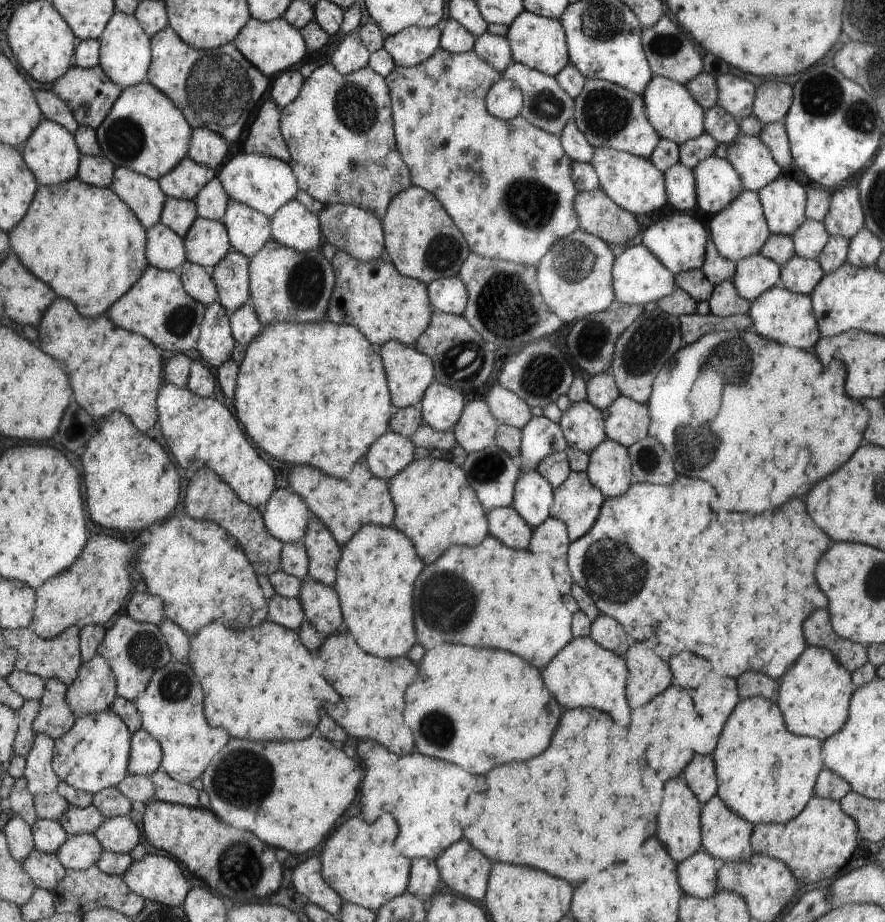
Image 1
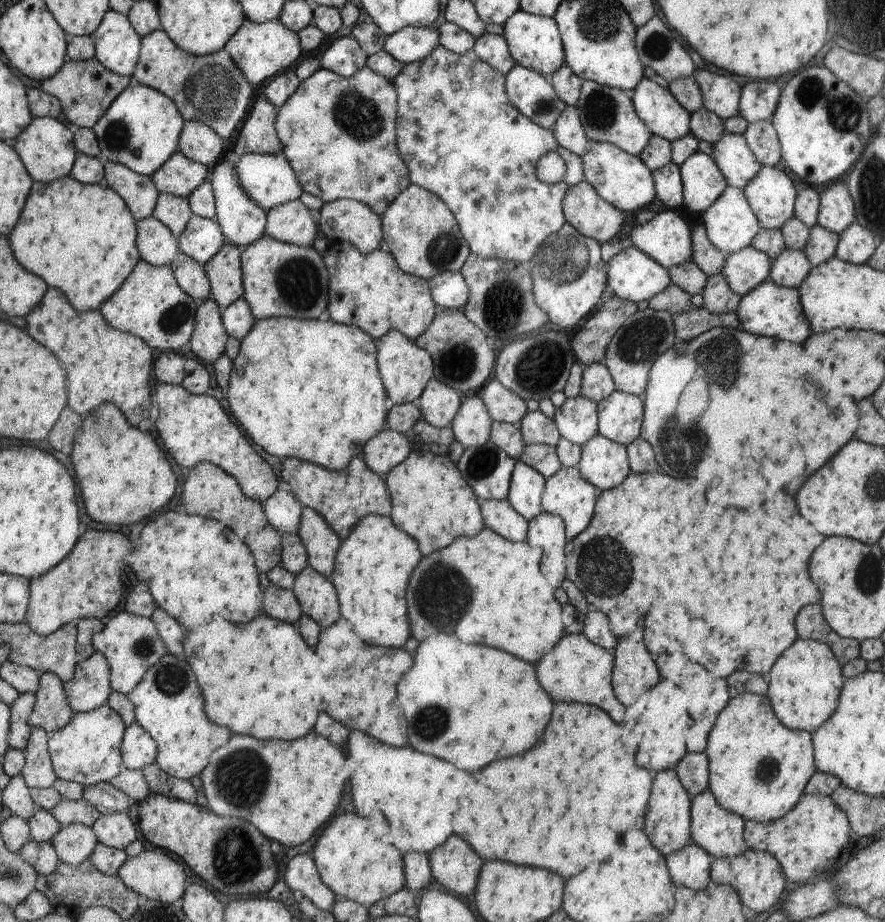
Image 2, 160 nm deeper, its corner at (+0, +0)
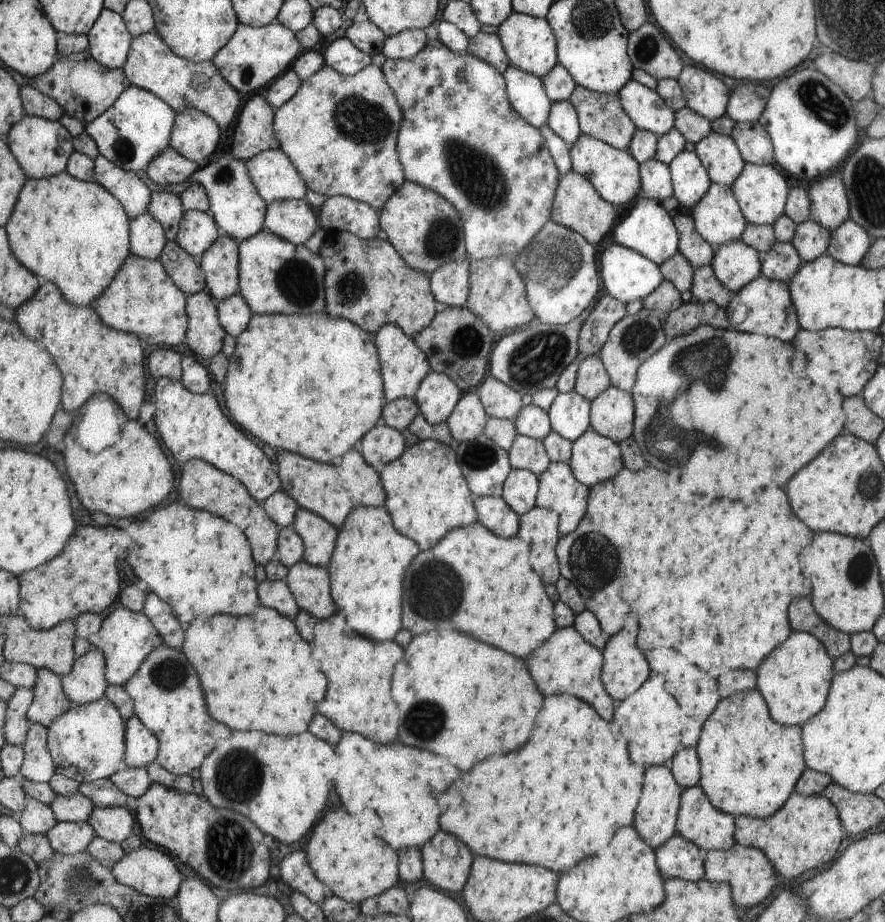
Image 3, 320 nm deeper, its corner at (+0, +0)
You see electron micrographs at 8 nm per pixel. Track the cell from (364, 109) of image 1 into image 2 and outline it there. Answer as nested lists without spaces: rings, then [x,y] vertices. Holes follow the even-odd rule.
[[[367,66],[357,70],[351,77],[343,77],[334,71],[320,67],[312,76],[301,81],[301,86],[292,94],[288,101],[282,105],[277,111],[276,129],[280,136],[282,146],[282,154],[288,159],[291,167],[296,173],[300,186],[307,190],[310,194],[318,196],[323,202],[335,201],[336,199],[354,199],[355,201],[366,203],[366,206],[372,208],[379,216],[389,208],[389,205],[396,200],[397,196],[408,186],[409,181],[408,169],[397,147],[396,134],[396,115],[397,115],[397,92],[394,85],[381,74],[376,74]]]

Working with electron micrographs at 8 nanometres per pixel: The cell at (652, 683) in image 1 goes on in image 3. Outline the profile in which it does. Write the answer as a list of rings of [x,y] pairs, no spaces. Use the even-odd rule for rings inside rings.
[[[630,614],[625,618],[625,626],[622,627],[615,635],[612,635],[606,641],[604,651],[605,664],[602,665],[601,679],[605,685],[605,689],[614,700],[624,700],[633,692],[642,686],[643,682],[652,674],[649,667],[649,661],[645,657],[645,653],[637,646],[638,622],[636,616]]]

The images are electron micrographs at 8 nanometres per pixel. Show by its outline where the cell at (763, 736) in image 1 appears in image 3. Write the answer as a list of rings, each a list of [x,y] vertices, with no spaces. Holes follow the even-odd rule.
[[[754,688],[747,691],[737,692],[721,698],[720,702],[716,705],[714,712],[703,722],[702,732],[700,733],[698,744],[695,746],[698,758],[700,760],[701,778],[698,781],[698,786],[702,788],[708,800],[712,803],[714,808],[721,810],[725,813],[737,816],[758,817],[759,819],[768,818],[774,811],[777,811],[785,802],[786,799],[795,791],[796,781],[800,775],[806,770],[807,766],[803,757],[803,740],[801,727],[799,726],[784,726],[778,724],[771,716],[764,698]]]

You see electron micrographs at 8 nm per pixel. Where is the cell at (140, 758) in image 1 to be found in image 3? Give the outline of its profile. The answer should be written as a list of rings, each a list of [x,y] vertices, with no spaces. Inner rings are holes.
[[[136,715],[126,720],[125,763],[128,767],[146,767],[157,760],[160,740]]]

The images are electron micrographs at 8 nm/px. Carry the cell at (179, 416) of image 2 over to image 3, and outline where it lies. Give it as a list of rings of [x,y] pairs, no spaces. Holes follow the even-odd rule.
[[[171,378],[157,379],[155,387],[154,402],[156,411],[153,414],[152,421],[155,424],[155,430],[158,432],[162,442],[166,443],[166,448],[170,450],[171,456],[184,464],[190,459],[200,459],[218,467],[218,470],[238,479],[259,503],[273,496],[280,491],[280,474],[276,474],[274,464],[268,460],[268,456],[262,452],[258,444],[254,444],[220,408],[216,402],[216,397],[210,396],[210,393],[200,394],[190,391],[181,381]]]

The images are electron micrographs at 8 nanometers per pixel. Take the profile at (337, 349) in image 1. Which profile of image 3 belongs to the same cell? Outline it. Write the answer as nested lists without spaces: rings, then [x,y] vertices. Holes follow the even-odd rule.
[[[312,313],[305,315],[285,314],[253,314],[248,326],[236,337],[236,347],[229,359],[229,366],[224,380],[224,404],[230,411],[230,416],[251,437],[258,438],[260,442],[268,444],[277,452],[290,451],[327,465],[338,466],[344,454],[361,440],[369,432],[384,412],[384,394],[382,394],[382,378],[380,378],[380,361],[376,354],[375,342],[370,340],[370,334],[366,334],[357,323],[346,319],[334,318],[328,313]]]

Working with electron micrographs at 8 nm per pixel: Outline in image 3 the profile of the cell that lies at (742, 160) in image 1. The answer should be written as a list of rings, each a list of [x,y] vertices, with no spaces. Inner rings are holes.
[[[714,131],[695,144],[694,152],[710,180],[724,186],[730,187],[746,164],[732,137]]]

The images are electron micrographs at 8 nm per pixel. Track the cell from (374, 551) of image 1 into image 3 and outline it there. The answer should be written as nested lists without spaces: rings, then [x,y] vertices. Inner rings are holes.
[[[385,505],[356,507],[338,530],[337,548],[326,566],[332,597],[350,620],[349,627],[366,638],[392,640],[402,628],[402,580],[413,558],[420,552],[414,540],[394,530]]]

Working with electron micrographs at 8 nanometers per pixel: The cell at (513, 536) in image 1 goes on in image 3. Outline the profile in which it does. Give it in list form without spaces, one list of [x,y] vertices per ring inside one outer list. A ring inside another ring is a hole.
[[[478,497],[476,500],[478,520],[494,534],[504,538],[516,537],[521,517],[500,497]]]

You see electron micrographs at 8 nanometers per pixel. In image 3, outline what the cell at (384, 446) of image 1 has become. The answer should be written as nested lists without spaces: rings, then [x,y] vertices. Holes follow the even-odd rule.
[[[382,422],[373,426],[358,442],[358,450],[365,457],[365,461],[380,472],[384,465],[396,460],[407,449],[406,440],[402,432]]]

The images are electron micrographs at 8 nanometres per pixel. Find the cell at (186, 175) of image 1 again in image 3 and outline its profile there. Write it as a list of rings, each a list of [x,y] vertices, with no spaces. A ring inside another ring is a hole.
[[[169,147],[150,162],[145,171],[152,182],[160,186],[174,186],[186,181],[198,169],[199,163],[192,162],[174,148]]]

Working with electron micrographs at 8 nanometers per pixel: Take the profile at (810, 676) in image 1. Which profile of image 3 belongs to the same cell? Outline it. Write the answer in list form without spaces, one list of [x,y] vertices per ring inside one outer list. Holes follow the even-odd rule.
[[[792,631],[754,670],[757,676],[755,689],[766,701],[770,716],[784,726],[802,726],[806,719],[818,714],[826,704],[831,678],[835,675],[833,658],[826,652],[824,645],[813,635],[802,631]]]

